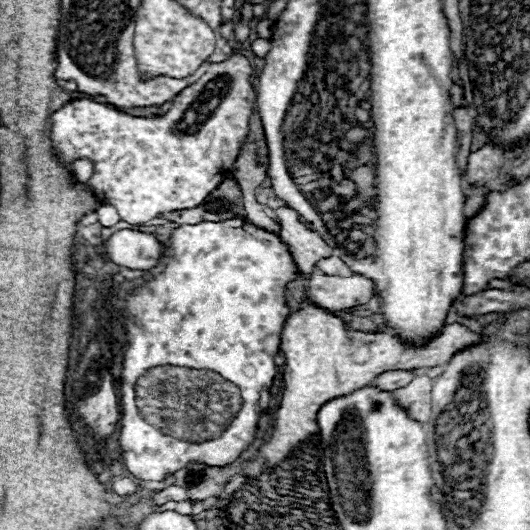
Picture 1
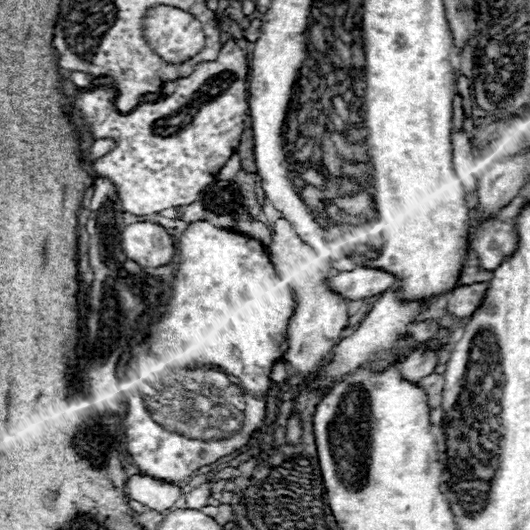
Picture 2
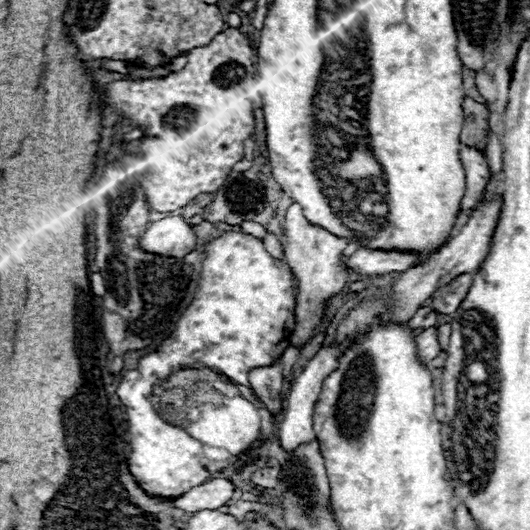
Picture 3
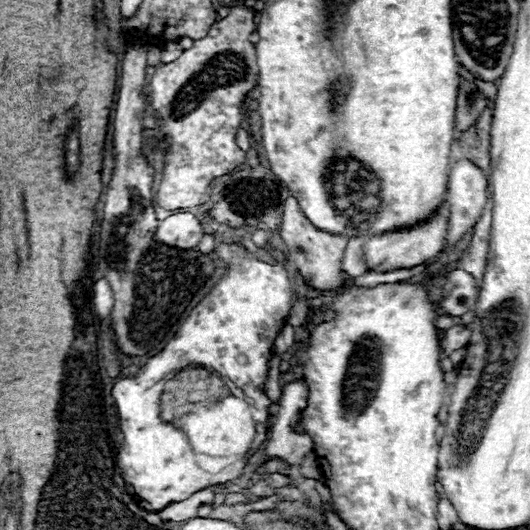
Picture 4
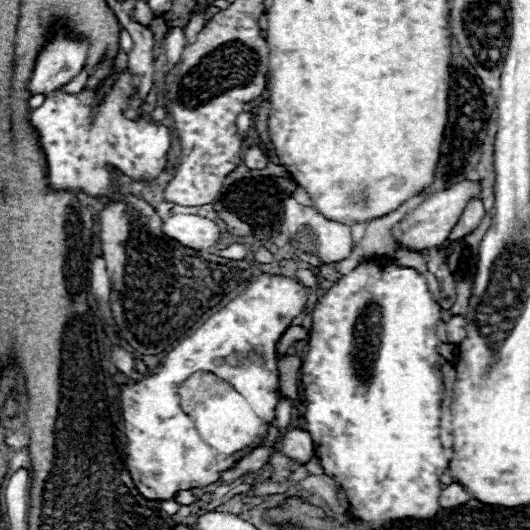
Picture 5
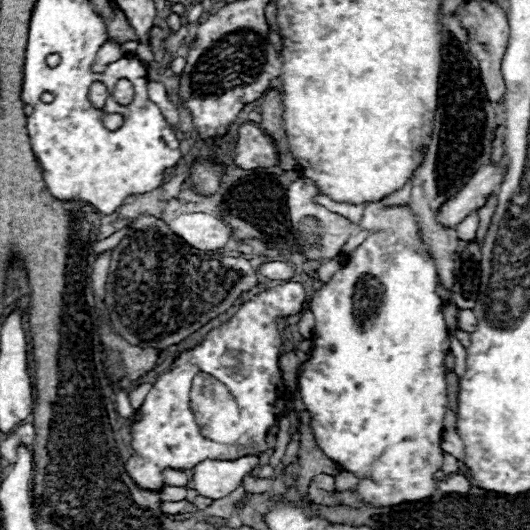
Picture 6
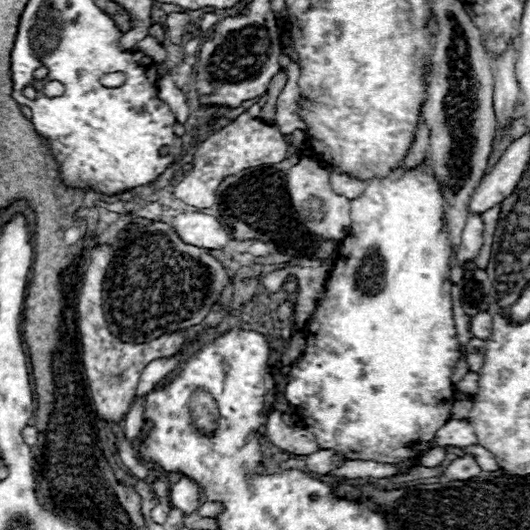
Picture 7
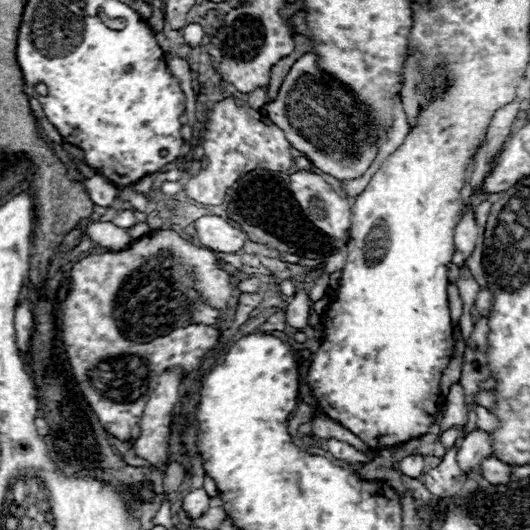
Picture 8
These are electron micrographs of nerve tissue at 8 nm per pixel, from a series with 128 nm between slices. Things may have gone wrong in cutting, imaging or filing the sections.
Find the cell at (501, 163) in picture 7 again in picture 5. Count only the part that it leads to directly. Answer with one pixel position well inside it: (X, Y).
(425, 227)

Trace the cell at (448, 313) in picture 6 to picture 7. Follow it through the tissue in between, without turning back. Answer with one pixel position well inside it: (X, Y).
(470, 384)

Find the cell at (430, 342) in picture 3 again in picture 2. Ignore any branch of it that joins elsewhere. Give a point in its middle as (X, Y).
(422, 362)

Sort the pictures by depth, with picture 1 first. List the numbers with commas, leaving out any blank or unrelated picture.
1, 2, 3, 4, 5, 6, 7, 8

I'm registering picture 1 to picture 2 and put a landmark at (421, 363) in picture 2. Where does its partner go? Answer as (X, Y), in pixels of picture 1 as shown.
(415, 363)

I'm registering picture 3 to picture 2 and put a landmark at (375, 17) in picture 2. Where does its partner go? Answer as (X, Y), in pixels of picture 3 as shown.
(383, 21)

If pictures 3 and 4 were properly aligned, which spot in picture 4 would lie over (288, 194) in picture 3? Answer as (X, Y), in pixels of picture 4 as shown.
(282, 197)

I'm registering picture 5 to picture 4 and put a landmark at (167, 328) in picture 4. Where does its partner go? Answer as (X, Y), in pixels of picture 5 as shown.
(170, 331)

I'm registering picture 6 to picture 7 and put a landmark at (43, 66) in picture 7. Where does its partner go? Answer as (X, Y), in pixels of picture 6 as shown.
(49, 60)

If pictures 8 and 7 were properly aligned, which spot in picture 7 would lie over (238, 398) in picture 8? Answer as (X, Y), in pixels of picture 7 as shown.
(219, 400)

